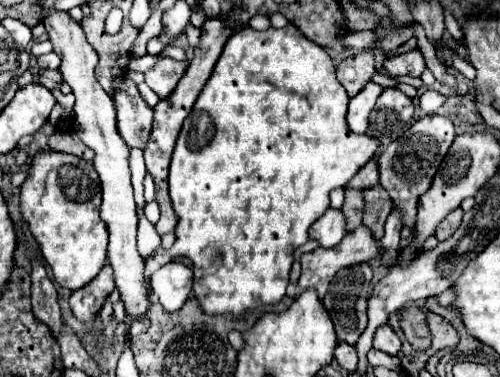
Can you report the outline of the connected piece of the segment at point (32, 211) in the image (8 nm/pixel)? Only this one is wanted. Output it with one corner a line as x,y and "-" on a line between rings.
38,153
30,165
30,177
20,187
20,207
22,215
30,225
30,231
34,239
40,245
40,253
46,259
46,263
52,267
54,279
72,291
78,290
93,280
100,269
106,265
106,247
108,247
108,229
104,221
100,219
100,179
92,163
64,155
64,153

